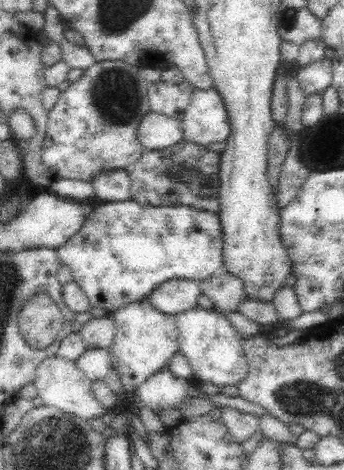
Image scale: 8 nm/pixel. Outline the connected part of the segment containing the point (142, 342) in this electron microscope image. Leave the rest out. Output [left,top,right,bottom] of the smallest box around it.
[108,300,180,400]

